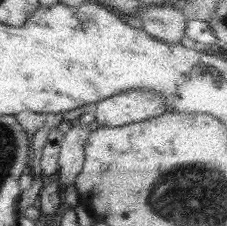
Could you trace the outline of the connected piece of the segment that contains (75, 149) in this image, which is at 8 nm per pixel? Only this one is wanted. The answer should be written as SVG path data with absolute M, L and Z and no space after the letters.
M75 122L64 134L60 144L59 168L56 174L59 183L68 187L74 185L77 175L84 167L85 144L91 130Z

